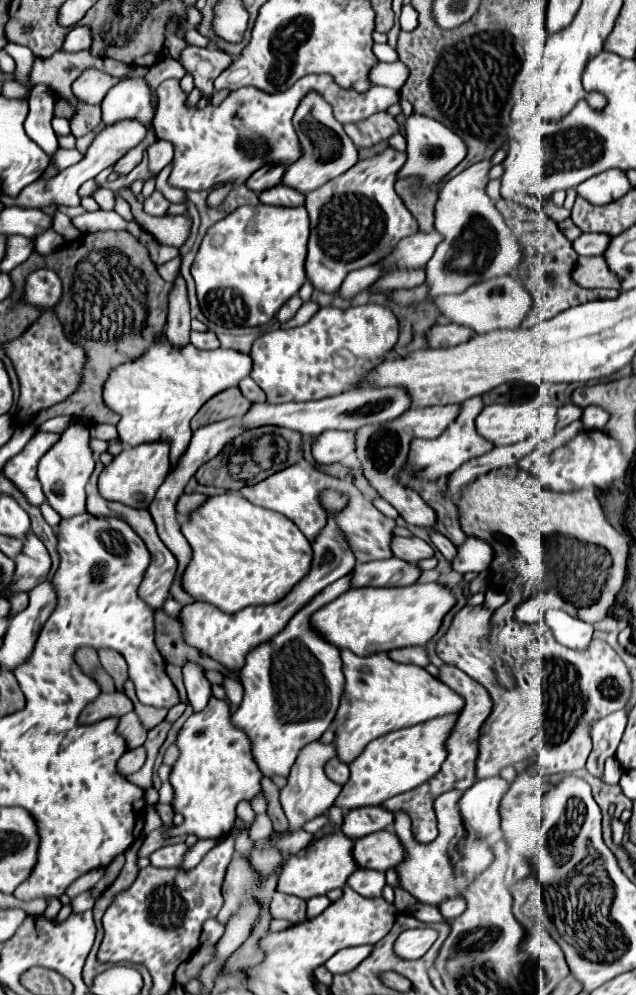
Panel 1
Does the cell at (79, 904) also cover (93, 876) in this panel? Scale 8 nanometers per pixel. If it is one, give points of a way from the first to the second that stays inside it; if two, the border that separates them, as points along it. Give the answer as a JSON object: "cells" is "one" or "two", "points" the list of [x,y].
{"cells":"two","points":[[72,900],[78,895],[90,890]]}

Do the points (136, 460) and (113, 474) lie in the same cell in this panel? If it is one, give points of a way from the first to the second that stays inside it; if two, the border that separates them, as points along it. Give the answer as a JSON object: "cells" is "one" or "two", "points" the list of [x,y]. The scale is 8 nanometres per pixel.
{"cells":"one","points":[[132,468],[113,473]]}

